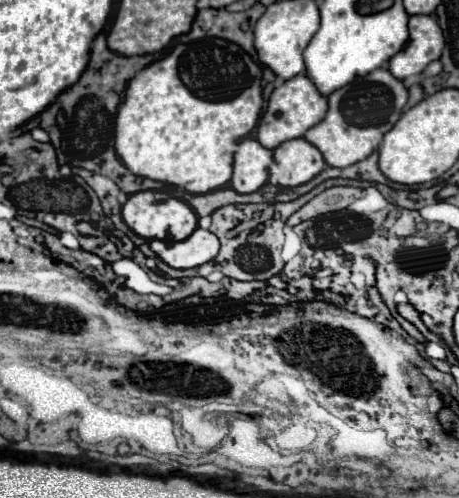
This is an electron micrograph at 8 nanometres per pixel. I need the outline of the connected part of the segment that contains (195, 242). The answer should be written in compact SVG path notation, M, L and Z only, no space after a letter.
M195 229L189 239L173 245L165 245L165 241L159 239L149 241L149 245L159 259L163 259L169 267L175 269L199 267L215 259L219 253L219 239L205 229Z

